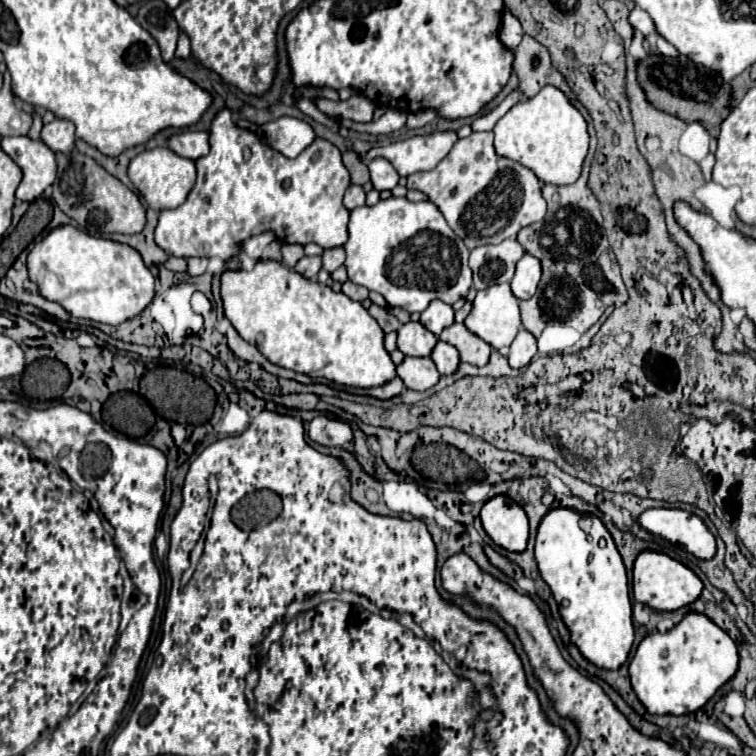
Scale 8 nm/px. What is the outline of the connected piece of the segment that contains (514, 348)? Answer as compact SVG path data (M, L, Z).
M519 329L515 341L511 343L509 355L507 355L509 365L513 369L523 369L523 367L527 367L531 363L531 359L535 355L537 355L537 341L535 341L535 337L529 331Z

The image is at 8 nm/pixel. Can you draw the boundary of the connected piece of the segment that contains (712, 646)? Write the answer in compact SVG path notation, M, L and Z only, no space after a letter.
M687 613L683 621L671 631L647 635L639 643L637 653L629 663L629 679L637 699L645 705L645 709L651 715L689 715L707 705L709 699L735 675L737 661L737 645L723 629L719 629L705 615Z

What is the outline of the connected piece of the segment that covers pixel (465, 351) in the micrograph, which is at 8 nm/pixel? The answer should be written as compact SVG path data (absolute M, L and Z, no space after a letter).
M453 323L451 327L443 329L439 339L443 343L453 345L459 351L463 363L469 363L469 365L475 365L475 367L483 367L489 361L491 347L483 339L473 335L463 323Z

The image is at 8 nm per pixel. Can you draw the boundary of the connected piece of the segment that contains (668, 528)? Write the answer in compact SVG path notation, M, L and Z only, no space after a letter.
M669 507L647 509L637 517L637 523L647 533L659 535L671 543L679 543L697 559L711 559L715 555L715 537L693 513Z

